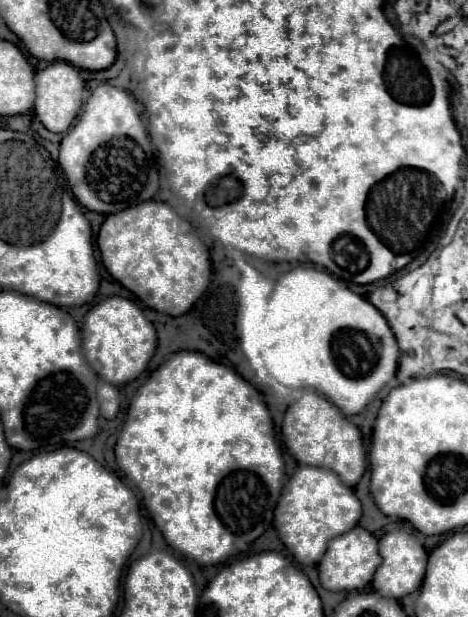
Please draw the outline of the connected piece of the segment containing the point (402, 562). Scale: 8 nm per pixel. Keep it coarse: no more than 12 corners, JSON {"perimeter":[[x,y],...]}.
{"perimeter":[[386,533],[372,587],[402,599],[420,587],[428,553],[416,535]]}

